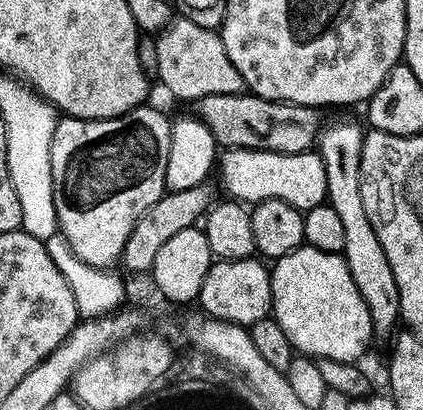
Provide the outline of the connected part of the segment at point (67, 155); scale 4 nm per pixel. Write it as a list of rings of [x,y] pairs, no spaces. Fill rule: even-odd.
[[[144,104],[135,107],[127,114],[122,114],[116,118],[72,118],[63,116],[55,123],[53,140],[51,141],[51,151],[49,152],[49,164],[51,165],[51,184],[53,186],[53,208],[55,209],[55,221],[58,233],[68,242],[69,248],[84,261],[85,264],[100,268],[114,267],[122,256],[131,229],[137,224],[137,220],[146,213],[152,205],[158,202],[159,198],[165,194],[163,177],[165,176],[165,164],[169,156],[169,140],[171,139],[172,119],[166,118],[159,110],[154,110],[151,104]]]

